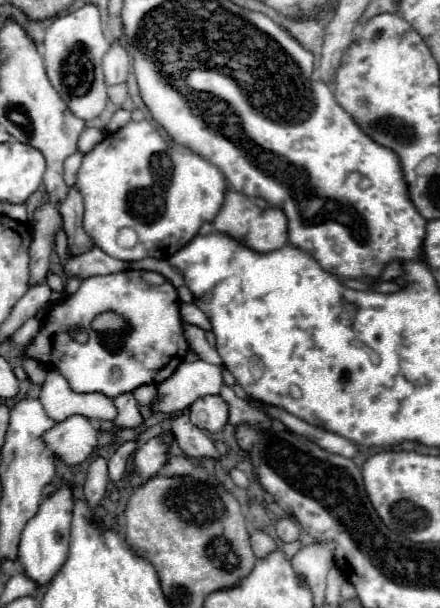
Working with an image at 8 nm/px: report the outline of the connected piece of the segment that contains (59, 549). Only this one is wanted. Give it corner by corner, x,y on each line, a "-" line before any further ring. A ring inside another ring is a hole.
68,486
56,490
52,496
48,496
34,518
28,520
26,528
22,530
22,538
18,544
18,562
22,566
22,572
36,582
38,586
48,584
54,578
54,572
66,562
68,552
68,538
70,538
70,512
72,512
72,492

